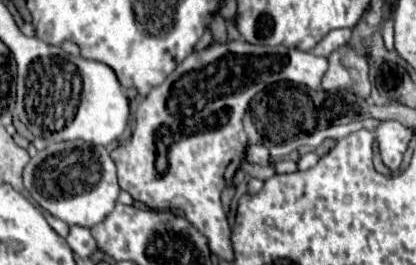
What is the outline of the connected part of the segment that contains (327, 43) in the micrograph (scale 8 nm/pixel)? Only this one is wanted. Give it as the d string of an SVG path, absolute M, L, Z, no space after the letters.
M342 28L342 30L332 30L328 32L312 50L316 56L330 56L336 48L342 48L350 42L352 38L352 30L350 28Z

